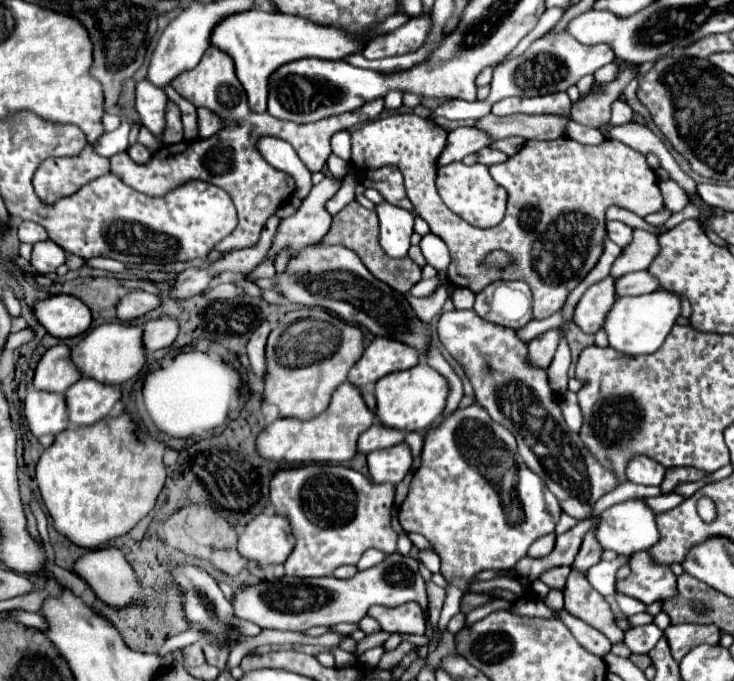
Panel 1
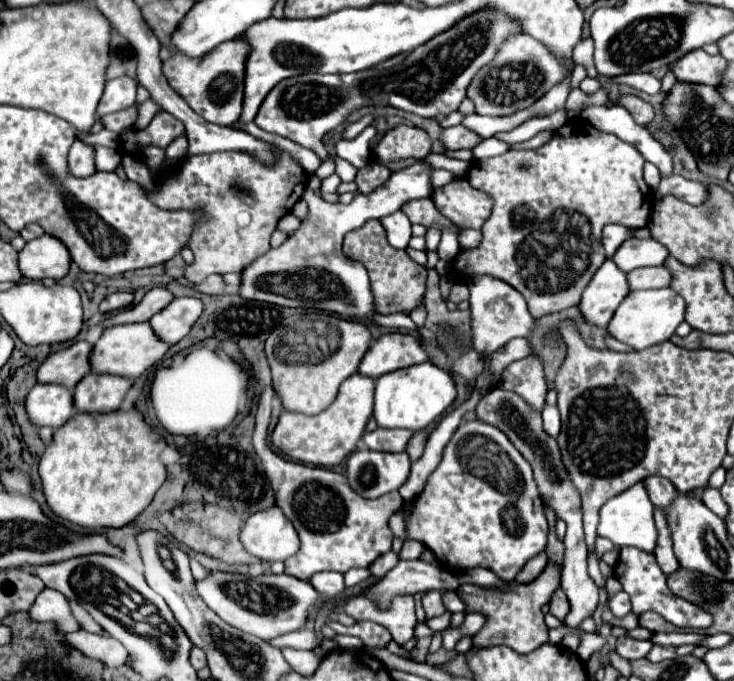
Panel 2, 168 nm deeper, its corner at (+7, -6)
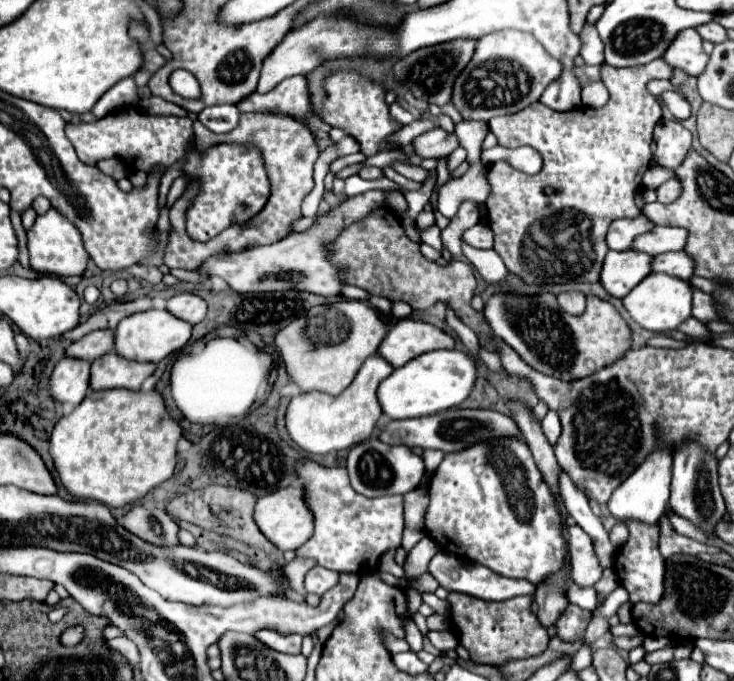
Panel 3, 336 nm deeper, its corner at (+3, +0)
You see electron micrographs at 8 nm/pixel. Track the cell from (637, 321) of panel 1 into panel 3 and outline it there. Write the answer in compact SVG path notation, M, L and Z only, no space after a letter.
M649 274L623 298L623 306L641 328L651 332L669 332L679 328L679 324L691 316L691 284L667 274Z

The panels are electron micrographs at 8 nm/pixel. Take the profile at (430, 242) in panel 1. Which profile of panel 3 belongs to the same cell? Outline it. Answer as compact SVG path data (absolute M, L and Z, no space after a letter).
M462 147L457 148L448 156L447 167L450 174L466 160L466 156L467 152Z

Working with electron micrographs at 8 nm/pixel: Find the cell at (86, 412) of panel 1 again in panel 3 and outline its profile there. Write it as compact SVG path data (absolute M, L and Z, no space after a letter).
M105 354L91 364L91 390L113 390L113 388L129 388L139 390L143 380L151 376L155 364L149 362L125 362L125 358L117 354Z

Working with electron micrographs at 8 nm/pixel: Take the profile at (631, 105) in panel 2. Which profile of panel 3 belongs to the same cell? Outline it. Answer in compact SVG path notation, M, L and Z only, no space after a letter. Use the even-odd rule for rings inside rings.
M657 58L643 66L633 68L613 68L603 64L601 78L603 84L607 84L607 90L611 94L609 102L603 108L579 108L569 112L557 112L541 102L535 102L533 106L527 106L525 110L519 110L517 114L509 116L497 116L489 120L489 128L497 138L509 138L509 148L517 146L533 146L543 156L543 168L535 176L527 176L515 168L511 168L507 162L495 162L487 172L487 182L491 186L491 194L487 198L487 216L489 226L495 234L495 246L493 250L503 258L509 272L519 276L525 284L551 284L551 282L597 282L599 272L603 266L603 258L607 254L605 234L609 224L615 218L637 218L641 214L641 208L635 204L635 194L641 190L641 180L645 170L649 168L651 158L651 132L657 120L661 118L661 104L659 100L649 94L647 82L651 78L669 78L673 72L671 66L663 58ZM533 230L543 230L545 238L539 242L539 238L533 238ZM569 230L571 234L577 232L577 250L569 250L563 254L563 246L555 242L555 234ZM541 250L549 250L553 256L559 254L559 262L541 260Z

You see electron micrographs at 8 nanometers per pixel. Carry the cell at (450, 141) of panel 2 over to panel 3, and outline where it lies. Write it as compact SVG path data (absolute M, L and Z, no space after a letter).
M435 128L431 132L425 132L413 140L417 154L423 158L445 158L449 156L455 148L459 148L459 138L457 134L449 134L443 128Z

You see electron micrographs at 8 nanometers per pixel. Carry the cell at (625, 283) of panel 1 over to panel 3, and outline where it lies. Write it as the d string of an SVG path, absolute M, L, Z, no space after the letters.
M683 250L659 254L651 260L651 272L663 272L681 280L689 280L693 274L693 260Z

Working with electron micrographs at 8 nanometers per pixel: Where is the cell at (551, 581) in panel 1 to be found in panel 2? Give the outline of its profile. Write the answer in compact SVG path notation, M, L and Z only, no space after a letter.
M557 588L557 590L555 590L555 594L551 596L549 612L551 612L555 618L559 618L561 622L563 622L563 620L565 620L565 616L569 614L569 600L567 600L567 596L563 594L563 590L561 590L561 588Z

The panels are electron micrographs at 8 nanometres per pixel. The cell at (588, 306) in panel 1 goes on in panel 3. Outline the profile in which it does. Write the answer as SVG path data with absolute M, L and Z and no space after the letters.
M609 250L603 262L599 282L611 296L625 298L651 272L649 264L651 264L649 254L635 250L623 250L623 252Z

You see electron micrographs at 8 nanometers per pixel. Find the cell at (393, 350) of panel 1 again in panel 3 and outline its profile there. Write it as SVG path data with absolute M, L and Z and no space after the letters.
M403 318L387 332L377 348L377 354L385 358L393 368L401 368L405 362L417 358L419 354L453 348L453 344L453 336L447 332L421 320Z

